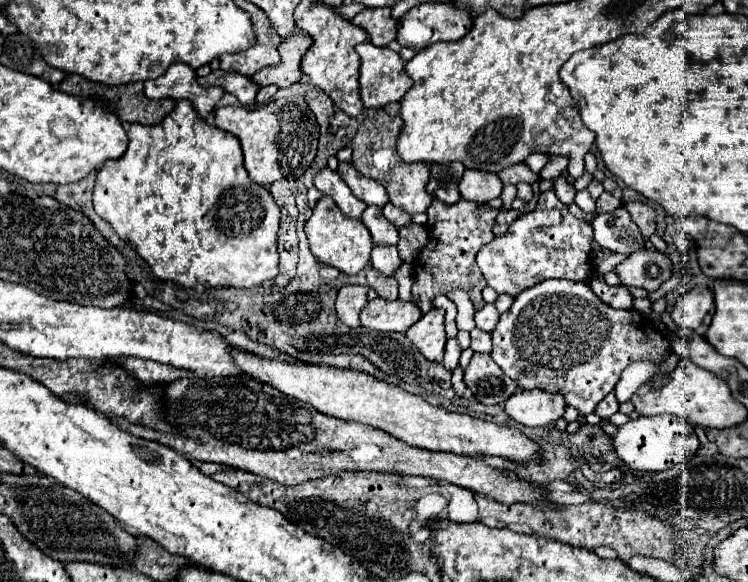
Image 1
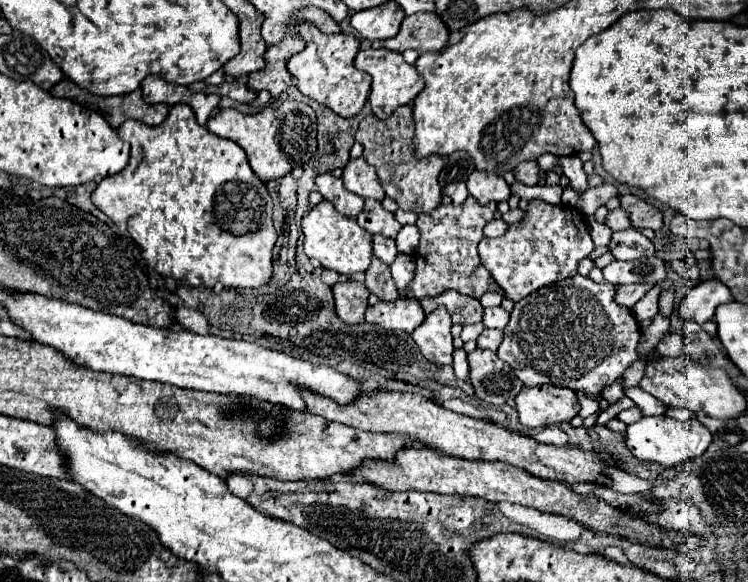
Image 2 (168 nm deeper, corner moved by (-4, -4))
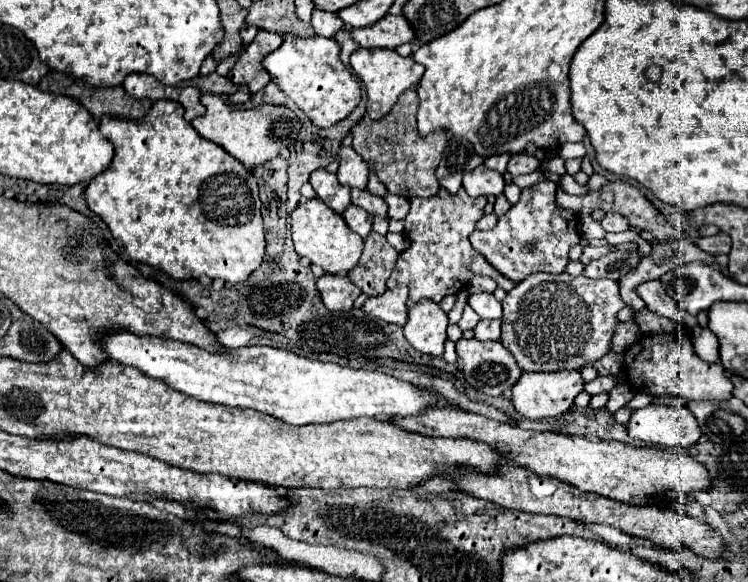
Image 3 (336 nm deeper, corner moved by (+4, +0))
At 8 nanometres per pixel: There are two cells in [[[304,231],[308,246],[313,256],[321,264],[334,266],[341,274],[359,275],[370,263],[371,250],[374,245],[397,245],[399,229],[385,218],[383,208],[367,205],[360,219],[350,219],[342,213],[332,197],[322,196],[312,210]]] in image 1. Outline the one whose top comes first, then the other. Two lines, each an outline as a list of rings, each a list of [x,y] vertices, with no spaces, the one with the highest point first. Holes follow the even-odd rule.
[[[322,196],[305,224],[304,231],[310,252],[321,264],[334,266],[345,275],[359,275],[369,265],[374,243],[368,228],[359,219],[345,216],[332,197]]]
[[[367,205],[366,210],[359,219],[368,228],[374,245],[397,245],[399,229],[393,222],[385,218],[383,208]]]

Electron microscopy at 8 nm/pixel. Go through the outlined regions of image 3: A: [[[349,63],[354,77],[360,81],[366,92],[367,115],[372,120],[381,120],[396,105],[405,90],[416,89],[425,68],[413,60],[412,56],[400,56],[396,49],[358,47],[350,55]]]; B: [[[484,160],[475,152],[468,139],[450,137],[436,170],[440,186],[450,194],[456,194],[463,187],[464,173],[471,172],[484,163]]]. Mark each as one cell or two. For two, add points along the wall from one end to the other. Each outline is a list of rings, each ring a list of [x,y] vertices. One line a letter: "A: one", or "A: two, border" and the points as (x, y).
A: one
B: one

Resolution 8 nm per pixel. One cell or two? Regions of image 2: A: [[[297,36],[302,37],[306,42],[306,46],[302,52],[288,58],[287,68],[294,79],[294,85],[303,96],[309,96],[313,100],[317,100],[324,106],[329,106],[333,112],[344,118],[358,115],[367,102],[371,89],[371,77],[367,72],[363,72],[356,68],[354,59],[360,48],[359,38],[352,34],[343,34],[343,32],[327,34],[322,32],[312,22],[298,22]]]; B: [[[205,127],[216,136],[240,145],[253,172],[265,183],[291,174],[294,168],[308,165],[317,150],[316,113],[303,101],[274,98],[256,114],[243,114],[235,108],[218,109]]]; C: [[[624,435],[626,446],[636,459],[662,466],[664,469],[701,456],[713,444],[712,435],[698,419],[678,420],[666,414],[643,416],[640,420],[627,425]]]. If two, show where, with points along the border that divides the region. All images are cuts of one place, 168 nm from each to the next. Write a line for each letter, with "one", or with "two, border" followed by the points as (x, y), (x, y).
A: one
B: one
C: one

